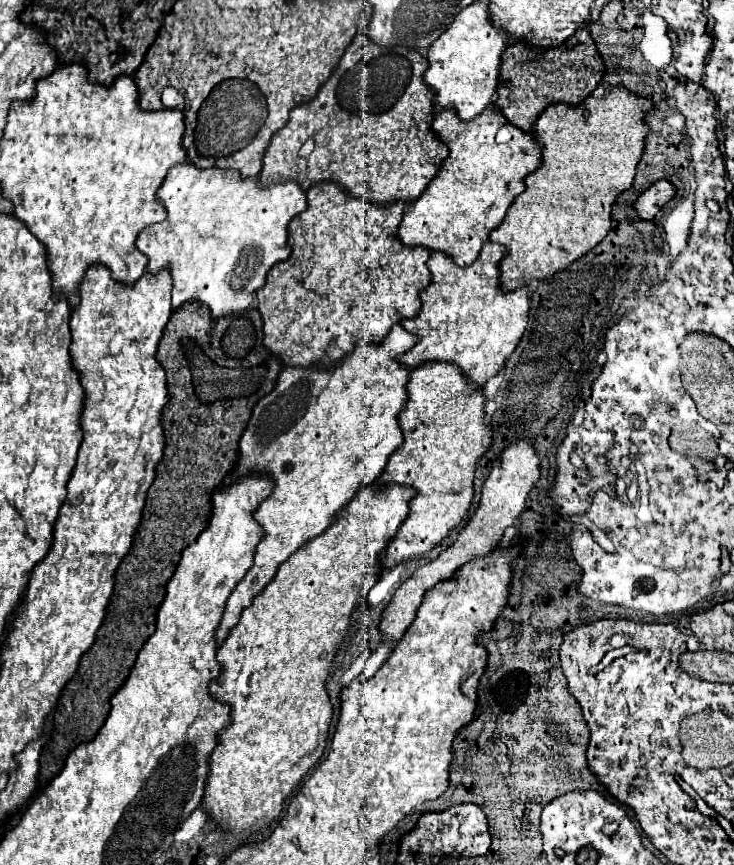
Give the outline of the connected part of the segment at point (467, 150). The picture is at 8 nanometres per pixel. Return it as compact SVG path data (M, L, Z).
M495 99L489 103L485 111L481 111L475 119L463 121L459 119L455 107L441 109L433 119L433 131L439 135L439 139L449 147L449 157L443 161L439 173L433 177L433 181L427 185L427 189L407 207L403 213L403 221L399 225L399 237L409 247L423 245L431 251L443 251L453 257L453 261L459 267L467 267L471 261L477 259L483 243L489 239L489 233L497 229L513 203L513 199L525 189L525 177L533 173L541 165L541 145L537 143L535 135L527 135L525 131L519 131L519 127L511 125L511 143L499 145L495 141L497 129L503 125L503 115L499 115L499 109L495 107Z

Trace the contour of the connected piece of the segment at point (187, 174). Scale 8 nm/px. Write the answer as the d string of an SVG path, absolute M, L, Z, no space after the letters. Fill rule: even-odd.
M179 163L177 167L171 167L171 171L167 173L163 185L159 187L157 191L157 197L159 201L163 203L163 207L167 209L167 219L161 221L161 223L155 223L155 225L149 225L143 229L143 233L137 237L137 247L141 253L145 253L149 257L149 265L147 265L147 273L155 273L155 271L161 271L163 267L169 267L171 269L171 275L173 275L173 309L181 307L185 301L191 301L191 299L197 299L205 305L211 307L211 315L215 317L225 317L229 313L243 313L247 307L251 307L255 303L255 291L261 289L265 285L265 277L269 273L269 269L277 263L277 261L285 261L289 255L291 255L291 249L287 249L287 227L289 227L289 221L303 213L305 207L307 207L307 201L305 201L305 191L299 187L297 181L279 181L279 183L261 183L259 177L247 177L243 179L239 175L239 171L229 171L229 169L219 169L219 167L211 167L211 169L199 169L195 167L193 163Z

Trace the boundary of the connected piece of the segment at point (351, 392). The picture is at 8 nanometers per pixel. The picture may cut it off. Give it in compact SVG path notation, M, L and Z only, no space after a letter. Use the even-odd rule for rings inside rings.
M401 323L391 327L381 343L359 343L349 351L335 367L311 365L311 367L285 367L277 379L275 389L265 395L253 409L251 421L239 441L239 463L237 475L251 471L263 471L275 481L273 493L255 511L257 523L265 529L265 537L259 541L255 551L255 565L247 571L241 583L229 597L223 621L217 629L217 643L221 645L231 627L241 617L241 611L265 589L275 577L277 567L289 559L309 539L317 537L319 531L327 529L335 515L355 497L361 485L371 485L383 473L389 455L401 447L403 433L399 427L399 413L407 403L407 383L411 369L397 361L397 357L409 351L417 343L417 335L403 329Z

